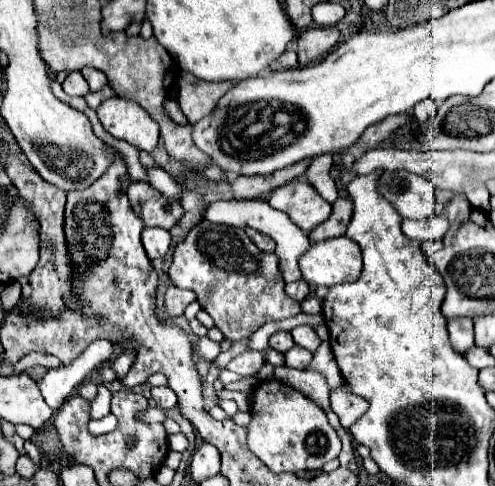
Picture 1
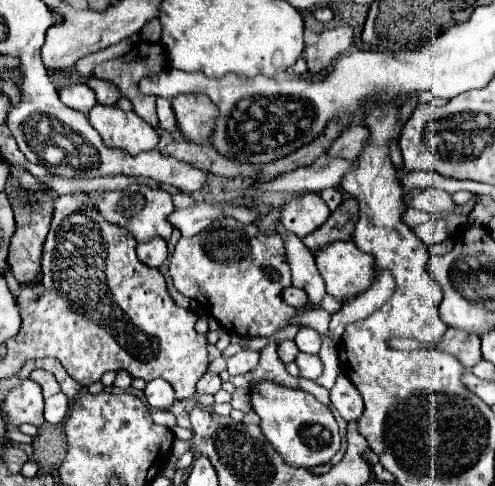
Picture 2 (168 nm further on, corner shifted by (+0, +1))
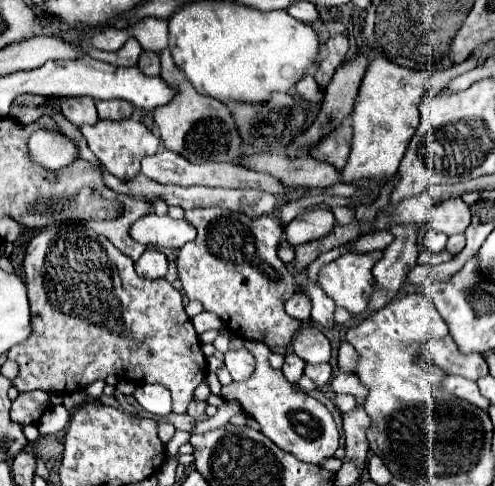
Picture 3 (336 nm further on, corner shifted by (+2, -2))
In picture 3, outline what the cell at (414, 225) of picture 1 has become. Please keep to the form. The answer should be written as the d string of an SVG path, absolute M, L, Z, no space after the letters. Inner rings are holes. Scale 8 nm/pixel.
M432 228L426 232L426 238L424 238L426 248L428 248L430 252L440 252L440 250L444 250L444 248L446 248L446 240L448 240L446 234L436 232L436 230L432 230Z

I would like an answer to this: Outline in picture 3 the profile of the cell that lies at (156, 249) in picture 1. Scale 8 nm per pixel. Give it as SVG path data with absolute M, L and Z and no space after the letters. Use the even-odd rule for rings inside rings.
M146 250L136 262L136 272L138 276L148 280L164 278L168 272L168 258L158 250Z

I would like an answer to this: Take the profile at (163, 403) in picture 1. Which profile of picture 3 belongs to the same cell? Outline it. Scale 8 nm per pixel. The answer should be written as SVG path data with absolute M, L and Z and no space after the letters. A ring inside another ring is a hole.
M138 384L134 390L134 398L146 412L150 412L154 416L168 416L172 412L170 392L166 392L166 388L162 388L162 386Z

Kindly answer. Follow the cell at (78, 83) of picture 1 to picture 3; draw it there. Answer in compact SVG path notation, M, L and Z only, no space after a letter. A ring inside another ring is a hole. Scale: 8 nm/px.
M62 98L60 100L60 112L74 124L74 126L82 126L82 124L96 124L98 122L98 114L96 114L96 106L92 98Z

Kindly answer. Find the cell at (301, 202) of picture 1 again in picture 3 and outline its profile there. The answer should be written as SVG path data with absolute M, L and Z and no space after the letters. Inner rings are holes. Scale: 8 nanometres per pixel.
M314 210L306 212L298 218L294 218L286 226L286 240L290 246L300 246L312 240L318 240L318 236L326 236L334 228L336 220L332 210Z

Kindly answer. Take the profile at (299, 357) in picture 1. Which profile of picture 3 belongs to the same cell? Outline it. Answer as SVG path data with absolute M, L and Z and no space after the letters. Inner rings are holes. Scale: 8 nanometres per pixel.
M306 364L304 374L322 388L332 378L332 366L330 364Z

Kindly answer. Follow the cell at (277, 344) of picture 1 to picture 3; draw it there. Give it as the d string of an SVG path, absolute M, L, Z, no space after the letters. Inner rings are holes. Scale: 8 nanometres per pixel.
M290 352L290 354L286 354L286 362L284 362L282 372L284 372L284 376L286 376L288 382L296 384L302 378L302 374L304 374L304 366L306 364L294 352Z

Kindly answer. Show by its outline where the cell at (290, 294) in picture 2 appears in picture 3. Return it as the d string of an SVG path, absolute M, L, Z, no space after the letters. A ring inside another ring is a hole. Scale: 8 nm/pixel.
M296 292L290 300L286 300L286 312L296 320L308 322L310 320L310 310L312 310L310 298L304 292Z

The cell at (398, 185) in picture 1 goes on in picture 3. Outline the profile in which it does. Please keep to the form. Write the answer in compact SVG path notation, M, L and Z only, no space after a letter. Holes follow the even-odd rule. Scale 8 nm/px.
M450 198L432 210L428 222L432 224L434 230L452 236L462 234L470 226L470 220L472 220L470 206L464 204L462 198Z

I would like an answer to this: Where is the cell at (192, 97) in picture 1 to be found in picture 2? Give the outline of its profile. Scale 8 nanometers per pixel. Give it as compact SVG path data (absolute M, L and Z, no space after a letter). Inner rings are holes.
M186 93L186 95L176 95L172 99L172 109L178 119L178 127L182 135L194 143L202 143L208 139L208 133L212 133L212 121L216 119L216 105L210 101L208 95L204 93Z

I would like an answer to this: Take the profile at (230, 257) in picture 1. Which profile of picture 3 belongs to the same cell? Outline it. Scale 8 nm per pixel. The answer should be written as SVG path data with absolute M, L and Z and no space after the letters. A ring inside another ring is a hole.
M218 206L188 210L186 220L198 232L176 260L186 296L222 316L234 336L264 342L268 348L288 348L300 322L284 312L284 302L296 292L296 282L276 254L284 232L282 220L276 214L250 218Z

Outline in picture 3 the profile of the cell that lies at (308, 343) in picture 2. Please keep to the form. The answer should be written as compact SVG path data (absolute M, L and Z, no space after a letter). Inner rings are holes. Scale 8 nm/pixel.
M304 326L298 330L292 342L292 350L296 356L300 356L308 364L320 364L328 362L332 356L332 348L324 332L316 326Z

